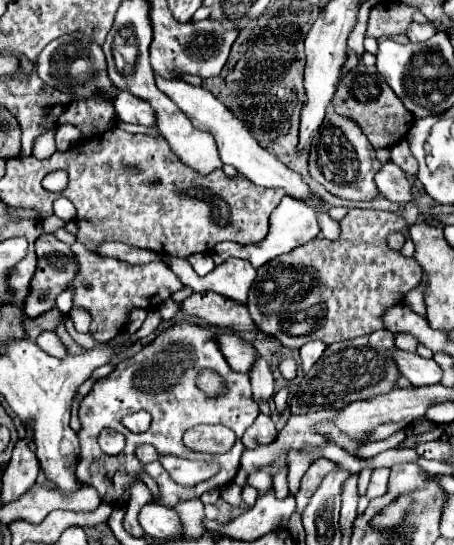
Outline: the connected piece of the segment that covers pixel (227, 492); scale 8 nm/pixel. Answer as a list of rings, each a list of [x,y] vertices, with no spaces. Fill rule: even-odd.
[[[230,482],[230,486],[224,486],[224,488],[222,488],[222,498],[224,498],[226,502],[230,502],[232,506],[250,508],[250,506],[246,506],[244,500],[242,500],[242,488],[240,488],[238,484],[234,484],[234,482]]]

